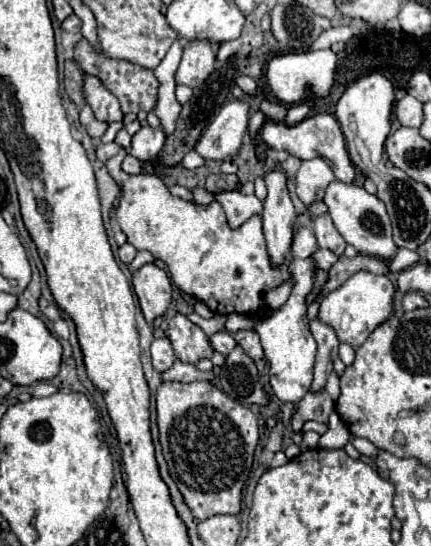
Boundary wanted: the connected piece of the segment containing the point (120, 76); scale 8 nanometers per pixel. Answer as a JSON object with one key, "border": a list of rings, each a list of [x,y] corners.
{"border":[[[81,38],[77,42],[77,46],[75,46],[75,62],[81,66],[83,72],[93,74],[93,76],[99,76],[103,80],[103,84],[111,92],[123,92],[123,114],[139,112],[139,110],[151,112],[151,108],[155,104],[157,84],[159,82],[157,82],[157,78],[153,76],[153,72],[149,68],[131,64],[131,62],[125,62],[125,60],[111,60],[111,58],[107,58],[103,54],[97,54],[95,48],[85,38]]]}

